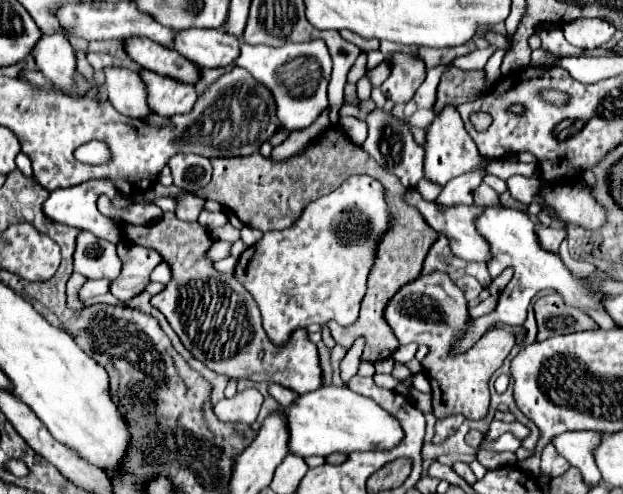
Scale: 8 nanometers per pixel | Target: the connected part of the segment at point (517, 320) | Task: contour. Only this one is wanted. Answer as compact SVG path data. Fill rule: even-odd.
M488 206L484 214L476 222L480 234L490 242L494 258L488 262L488 272L490 274L500 274L506 266L514 268L512 280L506 284L498 298L498 306L494 312L480 316L476 320L468 320L464 332L454 340L452 344L452 356L458 356L458 352L466 352L476 340L492 326L492 324L508 324L508 326L522 326L526 320L526 310L530 300L540 292L540 290L556 290L562 294L564 302L568 306L576 306L580 310L604 310L604 292L602 290L592 290L592 282L578 278L568 270L568 266L562 262L560 254L548 252L538 244L536 236L536 224L530 220L528 214L516 210L516 208L498 208L498 206Z

